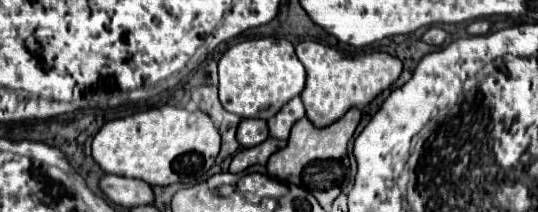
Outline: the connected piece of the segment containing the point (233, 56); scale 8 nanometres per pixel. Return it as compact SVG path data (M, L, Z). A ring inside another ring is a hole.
M263 37L249 39L227 49L219 61L219 99L221 105L239 117L271 119L289 99L305 87L305 69L287 39Z

